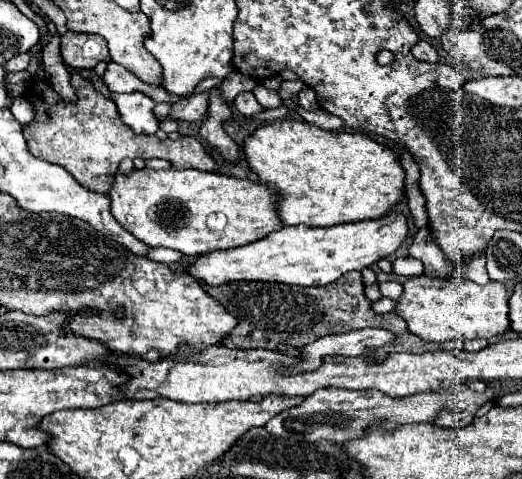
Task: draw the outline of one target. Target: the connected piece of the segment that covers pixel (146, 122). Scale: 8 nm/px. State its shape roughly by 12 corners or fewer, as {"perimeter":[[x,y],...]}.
{"perimeter":[[141,92],[113,94],[121,120],[137,134],[155,134],[155,102]]}

